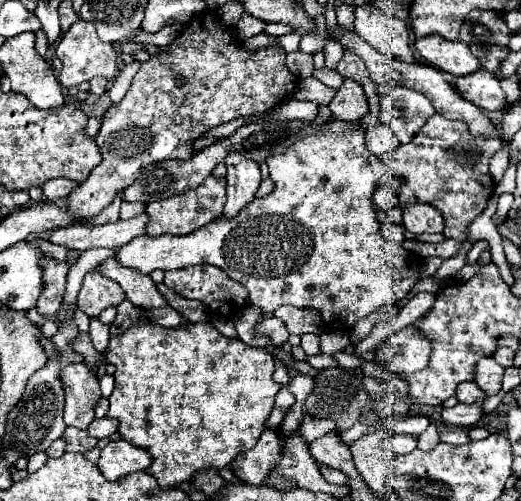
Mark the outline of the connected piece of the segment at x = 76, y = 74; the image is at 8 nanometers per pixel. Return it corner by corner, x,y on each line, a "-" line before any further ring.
78,20
70,26
70,30
66,30
62,34
62,38
56,42
56,58
62,62
62,72
58,76
60,84
64,88
70,88
70,86
80,86
82,82
88,82
96,76
100,78
106,78
106,80
112,80
120,74
120,56
116,54
114,46
108,44
108,42
102,42
98,36
96,36
96,28
94,24
86,22
86,20

